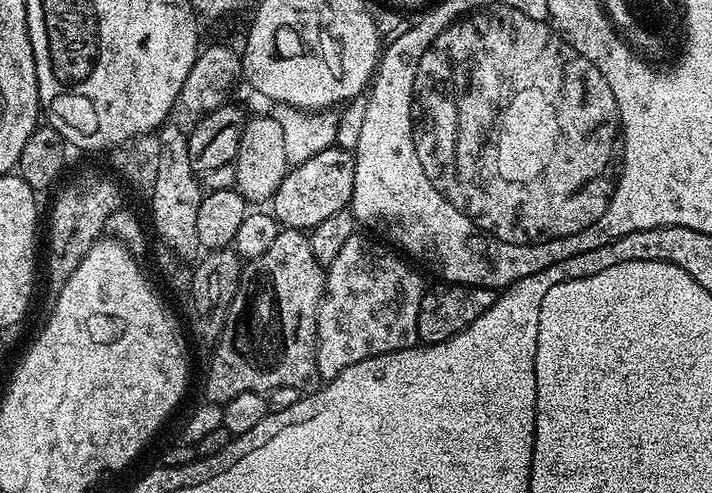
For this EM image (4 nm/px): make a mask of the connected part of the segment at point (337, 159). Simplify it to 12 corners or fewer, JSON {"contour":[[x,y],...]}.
{"contour":[[333,146],[289,167],[272,195],[285,228],[351,205],[355,155]]}

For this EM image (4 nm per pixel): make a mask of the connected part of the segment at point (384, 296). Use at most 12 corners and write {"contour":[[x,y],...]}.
{"contour":[[352,236],[316,315],[324,382],[415,348],[423,278]]}

